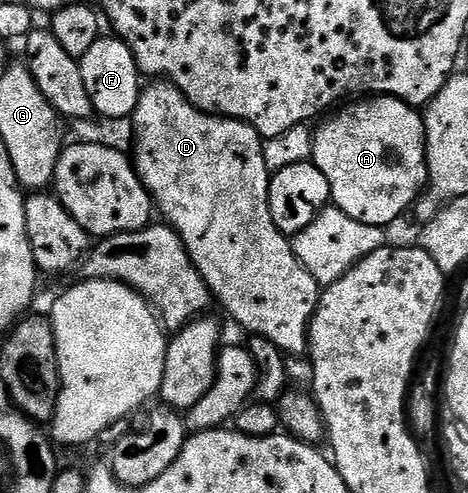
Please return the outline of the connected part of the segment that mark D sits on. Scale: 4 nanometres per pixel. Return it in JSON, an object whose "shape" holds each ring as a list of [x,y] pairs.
{"shape":[[[150,82],[143,87],[138,101],[136,102],[132,117],[134,123],[134,152],[132,151],[132,163],[134,171],[137,172],[142,185],[150,191],[150,199],[153,207],[162,211],[161,219],[176,230],[176,234],[181,238],[184,246],[200,278],[208,286],[211,297],[219,304],[236,323],[242,328],[247,328],[250,336],[268,338],[277,348],[281,348],[283,353],[289,356],[307,355],[310,347],[310,319],[314,316],[314,311],[318,305],[320,287],[316,278],[312,276],[299,262],[294,253],[293,243],[282,233],[272,222],[272,210],[270,209],[270,178],[271,168],[265,164],[263,137],[251,124],[246,124],[242,120],[227,120],[225,116],[216,116],[209,112],[200,112],[191,104],[190,99],[184,95],[179,88],[175,88],[169,82]]]}

